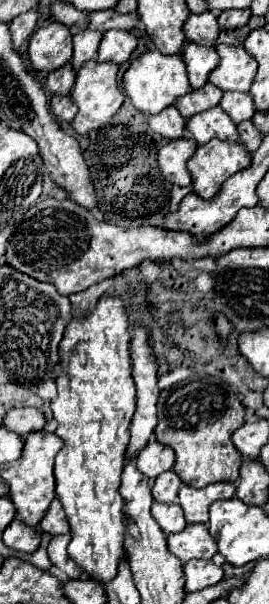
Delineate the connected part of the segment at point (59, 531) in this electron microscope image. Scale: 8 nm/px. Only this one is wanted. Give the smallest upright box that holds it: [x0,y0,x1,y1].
[39,499,71,535]

